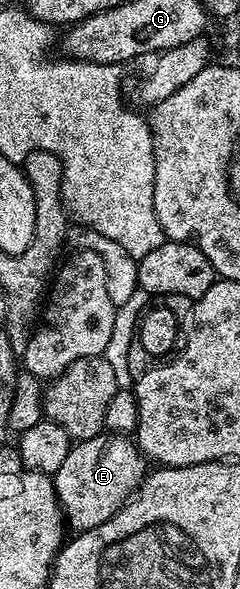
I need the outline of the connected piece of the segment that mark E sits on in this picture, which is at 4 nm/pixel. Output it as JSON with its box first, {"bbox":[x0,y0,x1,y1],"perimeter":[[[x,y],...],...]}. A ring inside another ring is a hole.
{"bbox":[54,435,146,530],"perimeter":[[[101,435],[76,441],[54,474],[56,498],[73,530],[93,529],[113,517],[139,489],[146,476],[146,458],[128,435]]]}

